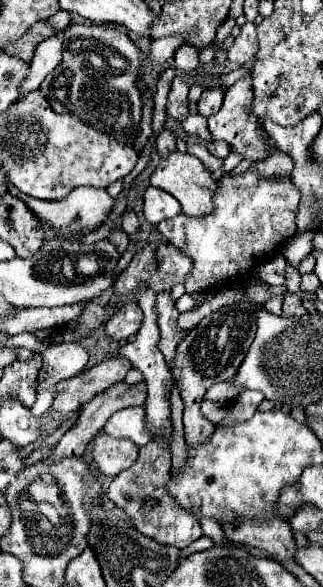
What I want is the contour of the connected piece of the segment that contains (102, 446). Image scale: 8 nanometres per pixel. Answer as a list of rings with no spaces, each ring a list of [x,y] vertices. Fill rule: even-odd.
[[[98,432],[94,438],[94,462],[98,470],[106,476],[116,476],[130,468],[138,458],[138,446],[126,438],[110,438]]]

